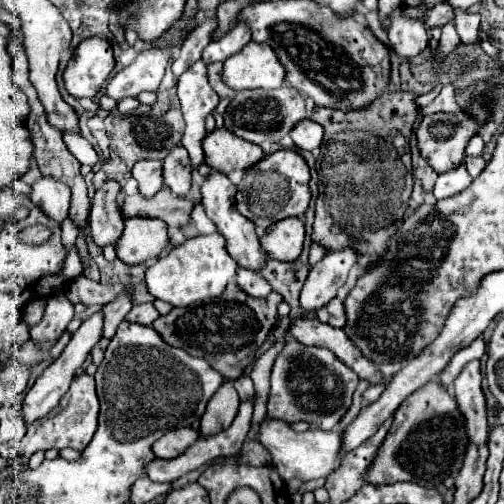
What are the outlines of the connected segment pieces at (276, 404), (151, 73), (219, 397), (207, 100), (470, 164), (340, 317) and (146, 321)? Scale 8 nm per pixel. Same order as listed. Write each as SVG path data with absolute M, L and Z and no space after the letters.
M286 330L284 348L272 366L270 400L266 414L288 424L304 420L314 428L334 430L334 426L348 412L358 382L358 376L350 368L346 368L332 352L298 344L298 340L290 336L290 330Z
M154 46L136 56L134 64L118 72L106 86L106 94L114 100L122 100L126 96L138 96L144 90L158 90L164 70L172 60L172 52L176 46Z
M226 382L208 402L208 408L202 416L200 434L212 436L212 434L226 430L238 412L238 404L240 404L240 400L238 400L238 394L236 394L232 382Z
M202 60L192 64L178 78L176 88L178 88L184 122L186 122L186 128L182 134L182 146L188 150L190 160L192 160L192 172L196 174L198 164L204 158L204 152L202 152L202 140L206 136L204 118L216 108L220 98L208 84L206 64Z
M466 156L464 164L466 164L466 170L468 170L468 174L470 174L472 178L478 178L478 176L482 174L482 170L486 168L484 158L468 158L468 156Z
M334 298L328 306L320 308L316 312L318 320L322 320L324 324L330 324L334 328L344 328L346 326L346 310L344 310L344 302L340 298Z
M140 304L140 306L134 306L128 314L126 314L126 320L128 322L138 322L138 324L144 324L144 326L152 326L152 322L158 318L158 310L154 308L154 304Z

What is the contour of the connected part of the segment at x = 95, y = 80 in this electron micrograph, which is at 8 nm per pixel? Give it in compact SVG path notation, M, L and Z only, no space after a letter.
M86 38L74 50L62 74L66 90L74 98L92 98L114 68L112 42L106 38Z

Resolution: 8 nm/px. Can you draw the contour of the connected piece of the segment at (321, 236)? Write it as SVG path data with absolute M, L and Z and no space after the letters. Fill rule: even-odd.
M392 92L376 98L360 110L328 110L316 108L312 120L322 124L324 142L320 146L320 194L316 200L316 220L312 242L326 250L354 248L360 256L370 256L376 264L384 252L390 236L396 232L396 218L404 216L406 202L412 194L412 162L410 162L410 134L414 120L422 114L414 92Z

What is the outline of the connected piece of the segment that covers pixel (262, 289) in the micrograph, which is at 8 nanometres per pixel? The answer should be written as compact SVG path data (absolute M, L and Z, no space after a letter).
M240 268L236 272L236 282L248 296L254 296L254 298L264 298L272 292L272 286L268 284L268 280L262 278L260 272L250 272L248 268Z

